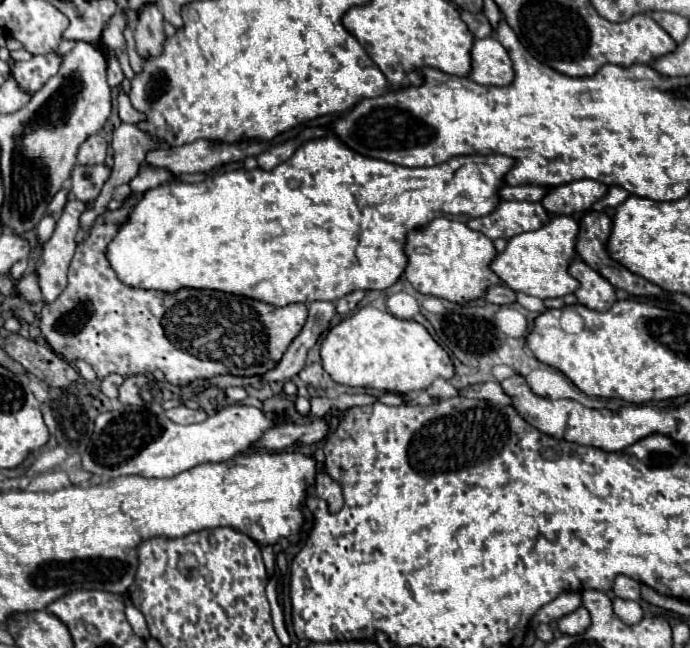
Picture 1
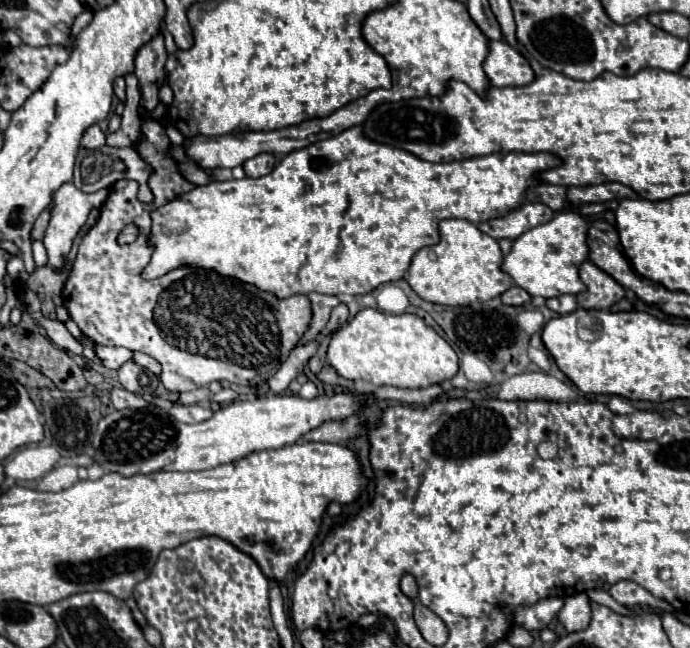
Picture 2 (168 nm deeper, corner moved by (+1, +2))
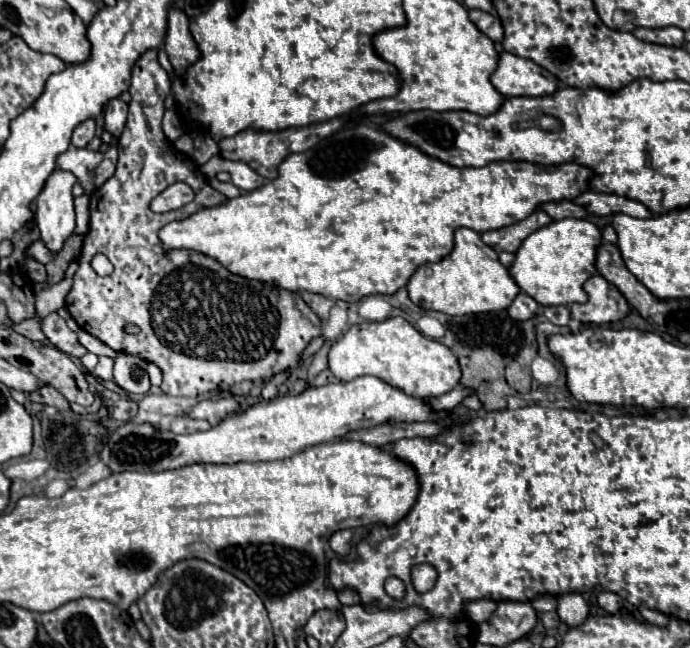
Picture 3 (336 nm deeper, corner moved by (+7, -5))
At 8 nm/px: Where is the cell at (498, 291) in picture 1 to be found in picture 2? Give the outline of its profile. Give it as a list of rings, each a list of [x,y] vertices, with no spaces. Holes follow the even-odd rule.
[[[513,285],[509,291],[505,291],[505,293],[501,295],[501,301],[503,301],[505,305],[523,307],[523,305],[529,305],[529,301],[531,301],[531,295],[529,295],[525,289],[521,289],[521,287]]]

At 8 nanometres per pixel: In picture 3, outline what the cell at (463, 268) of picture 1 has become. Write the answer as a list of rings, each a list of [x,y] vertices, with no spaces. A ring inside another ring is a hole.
[[[457,228],[451,254],[447,254],[439,262],[421,264],[409,278],[407,292],[411,302],[425,310],[463,316],[509,308],[511,300],[515,300],[515,296],[519,294],[519,286],[509,276],[507,268],[499,262],[497,252],[491,246],[483,244],[479,232]]]

